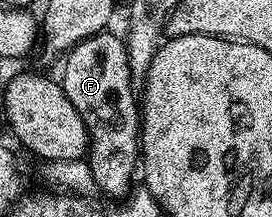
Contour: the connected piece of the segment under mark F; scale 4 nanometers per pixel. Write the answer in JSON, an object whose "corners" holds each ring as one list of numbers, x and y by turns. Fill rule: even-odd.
{"corners":[[112,30,100,31,97,35,89,35,81,43,77,43,64,56,65,68,59,74,59,82,67,93,67,101,75,105,75,113,83,117,83,125,89,134,89,149,87,162,91,173,95,177,95,185,100,194,110,195,113,201,121,201,130,194,133,183,133,170,139,167,141,153,141,115,139,99,133,95,135,80,131,73,131,65,127,61,129,50,125,47,125,40,120,34,112,35]]}

